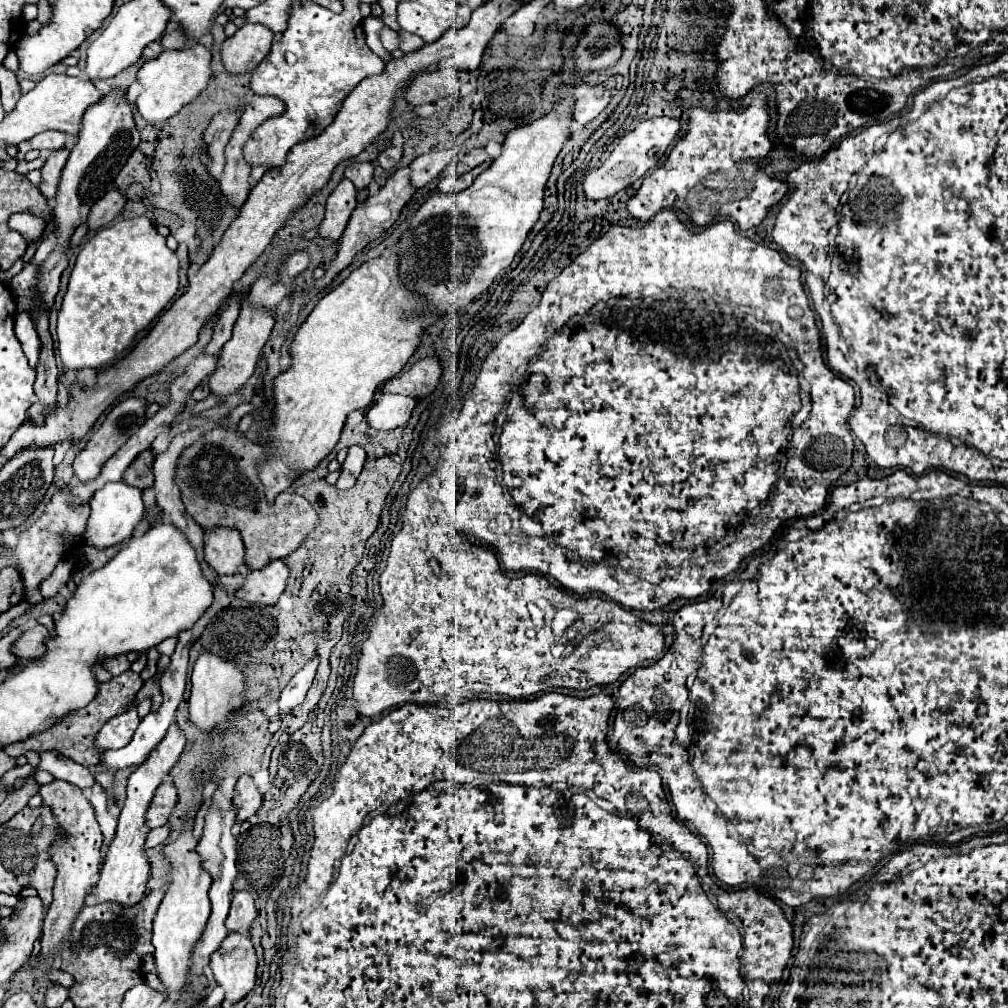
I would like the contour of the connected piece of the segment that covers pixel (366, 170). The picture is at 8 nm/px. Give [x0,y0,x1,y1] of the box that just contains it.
[346,163,374,191]

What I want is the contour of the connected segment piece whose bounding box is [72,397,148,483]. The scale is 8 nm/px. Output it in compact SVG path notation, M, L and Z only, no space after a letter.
M128 397L124 399L122 403L118 403L116 407L110 409L110 413L106 415L106 419L102 421L102 425L98 427L98 431L92 433L90 441L86 443L86 447L82 451L76 453L76 459L72 463L72 469L74 469L74 477L80 481L80 483L88 483L92 479L96 479L96 475L100 475L100 469L102 465L116 453L116 449L120 449L128 437L132 437L138 427L144 423L144 407L148 403L144 399L136 399L136 397Z

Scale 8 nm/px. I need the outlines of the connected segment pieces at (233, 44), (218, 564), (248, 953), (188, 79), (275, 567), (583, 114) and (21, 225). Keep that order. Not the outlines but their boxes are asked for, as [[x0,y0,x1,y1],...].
[[222,23,274,73],[204,529,244,575],[210,933,258,1003],[138,45,210,123],[236,561,290,605],[574,85,610,127],[8,213,46,241]]

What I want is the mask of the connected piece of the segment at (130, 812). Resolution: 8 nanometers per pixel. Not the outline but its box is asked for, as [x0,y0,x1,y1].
[94,723,186,905]

